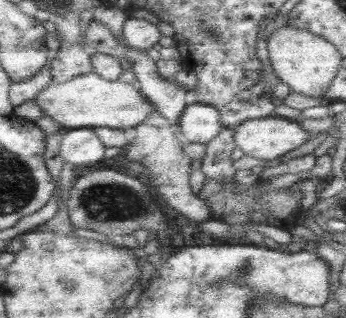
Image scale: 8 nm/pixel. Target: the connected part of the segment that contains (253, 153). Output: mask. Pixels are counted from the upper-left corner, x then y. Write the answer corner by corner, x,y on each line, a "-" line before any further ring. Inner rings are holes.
276,114
243,122
237,127
234,137
236,148
246,156
272,161
315,136
303,130
299,124

